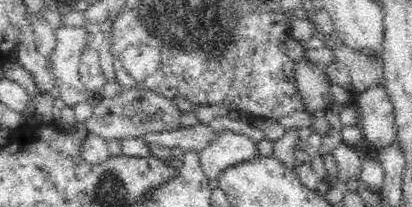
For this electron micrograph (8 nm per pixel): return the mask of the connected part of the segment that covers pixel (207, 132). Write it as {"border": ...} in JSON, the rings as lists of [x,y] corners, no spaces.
{"border":[[[198,123],[195,126],[178,128],[174,130],[166,130],[162,132],[148,132],[140,139],[144,144],[160,144],[168,148],[182,148],[184,151],[198,151],[206,146],[210,146],[210,142],[214,142],[218,136],[218,131],[213,130],[209,125]]]}

